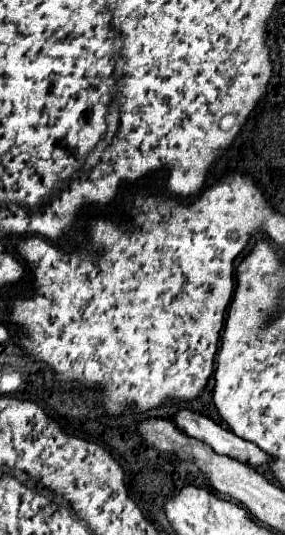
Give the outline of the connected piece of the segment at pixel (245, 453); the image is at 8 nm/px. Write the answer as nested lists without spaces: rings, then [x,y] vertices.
[[[179,409],[179,411],[175,411],[175,415],[171,419],[183,433],[211,445],[221,455],[229,455],[243,463],[249,461],[247,465],[253,465],[253,467],[265,465],[269,461],[269,457],[255,443],[243,441],[233,431],[223,429],[221,425],[217,425],[215,421],[211,421],[209,417],[197,413],[193,409]]]

